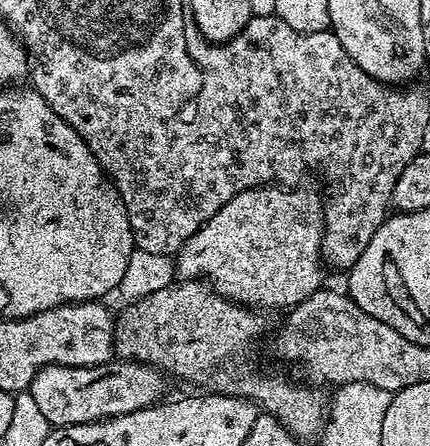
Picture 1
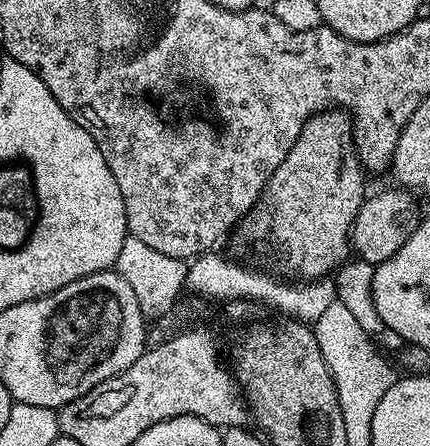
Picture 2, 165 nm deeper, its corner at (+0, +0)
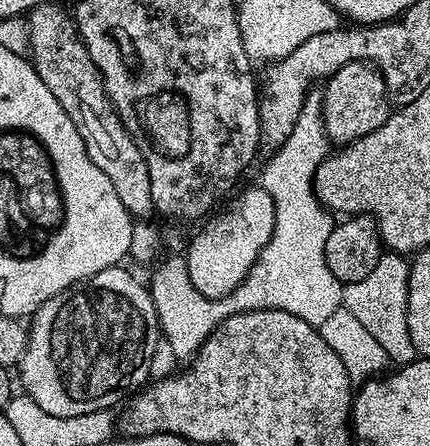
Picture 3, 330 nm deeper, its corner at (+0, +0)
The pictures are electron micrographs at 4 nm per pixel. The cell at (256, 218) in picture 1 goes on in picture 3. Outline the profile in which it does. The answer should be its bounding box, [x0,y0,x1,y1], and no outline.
[323,60,390,145]

